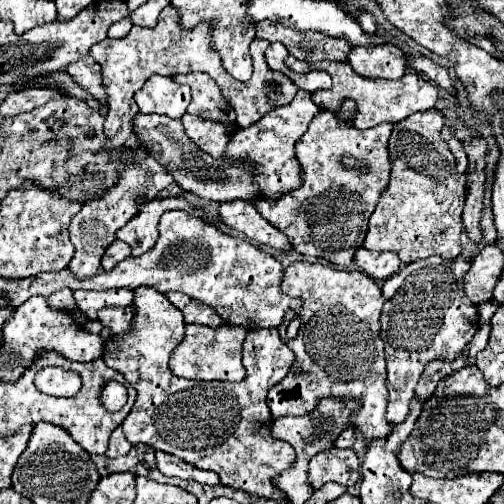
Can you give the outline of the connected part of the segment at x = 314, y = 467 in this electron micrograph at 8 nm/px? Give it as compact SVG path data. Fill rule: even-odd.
M324 449L308 463L308 485L318 491L324 483L336 481L340 485L354 485L360 477L360 465L352 449Z

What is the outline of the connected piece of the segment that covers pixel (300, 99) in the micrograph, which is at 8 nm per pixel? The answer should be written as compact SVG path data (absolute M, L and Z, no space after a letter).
M298 91L292 103L276 107L264 119L254 123L246 129L236 129L232 135L232 141L228 143L226 155L228 159L248 159L258 165L256 173L252 175L246 169L234 167L230 161L216 163L208 153L200 151L192 139L184 133L184 127L180 121L170 119L166 115L144 115L138 113L132 119L132 133L140 139L142 147L148 149L148 153L168 169L168 173L174 177L174 181L184 189L190 191L202 199L210 201L232 201L232 199L244 199L252 201L258 195L264 195L268 199L276 199L282 193L296 189L300 181L300 165L294 159L294 145L300 139L300 135L306 131L312 117L320 111L320 107L314 105L312 95L308 91Z

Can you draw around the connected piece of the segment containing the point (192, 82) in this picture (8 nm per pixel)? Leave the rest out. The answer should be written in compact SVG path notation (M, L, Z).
M186 73L174 77L180 83L190 85L192 103L188 105L190 115L198 115L202 119L212 119L224 123L230 131L236 129L236 113L220 93L220 87L206 73Z

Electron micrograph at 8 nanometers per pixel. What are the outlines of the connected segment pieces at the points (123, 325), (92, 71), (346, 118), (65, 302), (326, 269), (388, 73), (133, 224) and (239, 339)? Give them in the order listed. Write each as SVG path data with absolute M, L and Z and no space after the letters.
M112 307L100 311L100 321L112 329L114 335L124 333L130 329L130 319L132 319L132 309L130 307Z
M90 55L88 59L80 59L80 63L72 63L72 67L68 67L68 75L72 75L72 79L76 79L76 83L84 87L98 103L108 103L108 95L102 87L100 67Z
M342 99L340 109L334 113L334 117L350 127L354 123L354 119L356 119L356 103L354 103L354 99Z
M64 287L64 289L60 289L60 291L52 293L52 295L48 295L46 301L48 301L48 307L52 307L52 309L68 309L68 307L76 309L76 301L74 301L72 291L68 287Z
M294 261L284 269L280 291L290 297L302 297L302 325L294 341L286 339L286 327L294 311L286 311L280 339L294 351L296 361L288 375L268 391L268 407L272 417L302 417L316 409L324 397L358 401L360 409L352 411L350 423L362 433L368 447L374 439L390 435L392 425L384 419L388 391L384 387L384 343L380 339L380 311L384 297L380 287L360 271L340 271L330 265Z
M380 45L380 47L354 47L348 55L350 65L364 77L380 77L380 79L400 79L404 69L402 51L396 45Z
M164 197L164 199L142 199L138 205L138 213L116 231L116 237L126 241L132 247L132 257L138 257L140 253L146 253L150 247L154 247L158 239L158 219L164 211L180 209L188 211L190 215L196 215L204 219L204 223L212 225L210 217L202 207L190 205L184 197Z
M188 325L184 341L170 357L172 373L184 379L242 381L246 377L246 369L242 365L242 343L246 339L246 333L246 329L232 329L232 325L224 325L222 331L216 331L208 325Z

